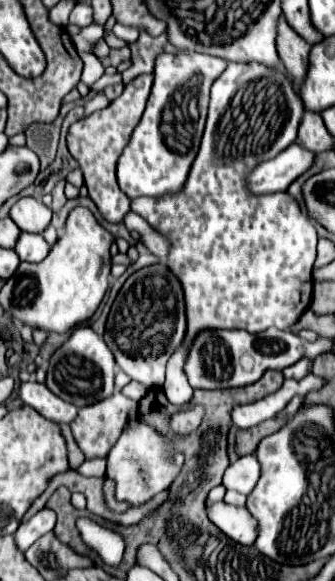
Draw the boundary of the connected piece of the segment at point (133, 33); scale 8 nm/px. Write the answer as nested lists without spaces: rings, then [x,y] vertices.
[[[115,25],[115,35],[127,43],[135,43],[139,37],[139,29],[137,27],[125,27],[125,25]]]

